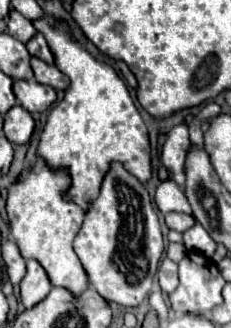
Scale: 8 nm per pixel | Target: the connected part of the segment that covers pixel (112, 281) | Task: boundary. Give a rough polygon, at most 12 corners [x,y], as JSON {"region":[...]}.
{"region":[[112,163],[74,239],[90,285],[144,301],[162,233],[144,185]]}

